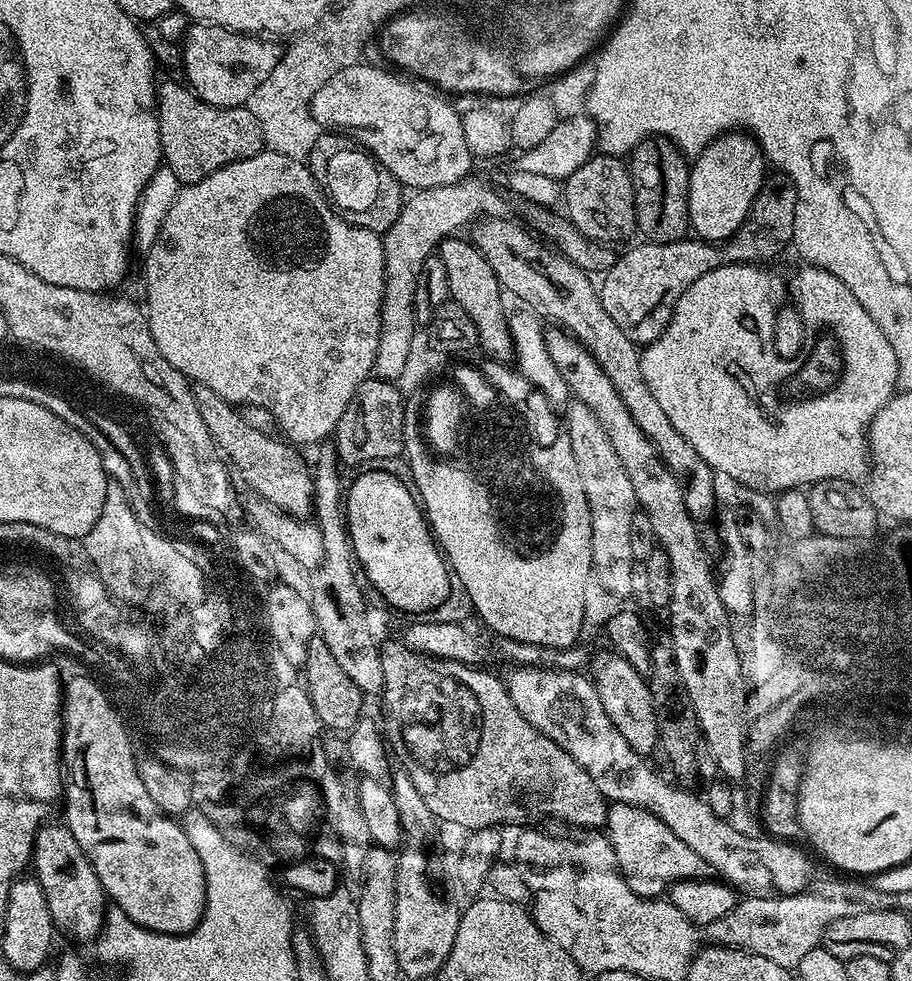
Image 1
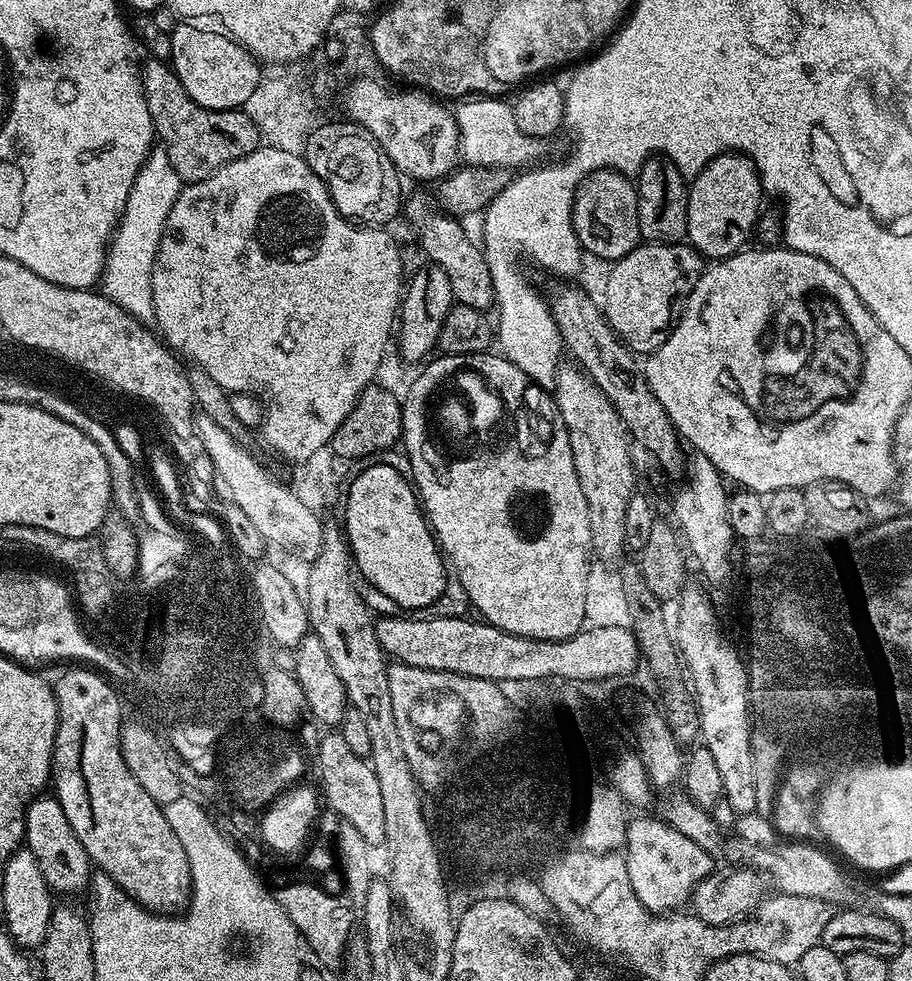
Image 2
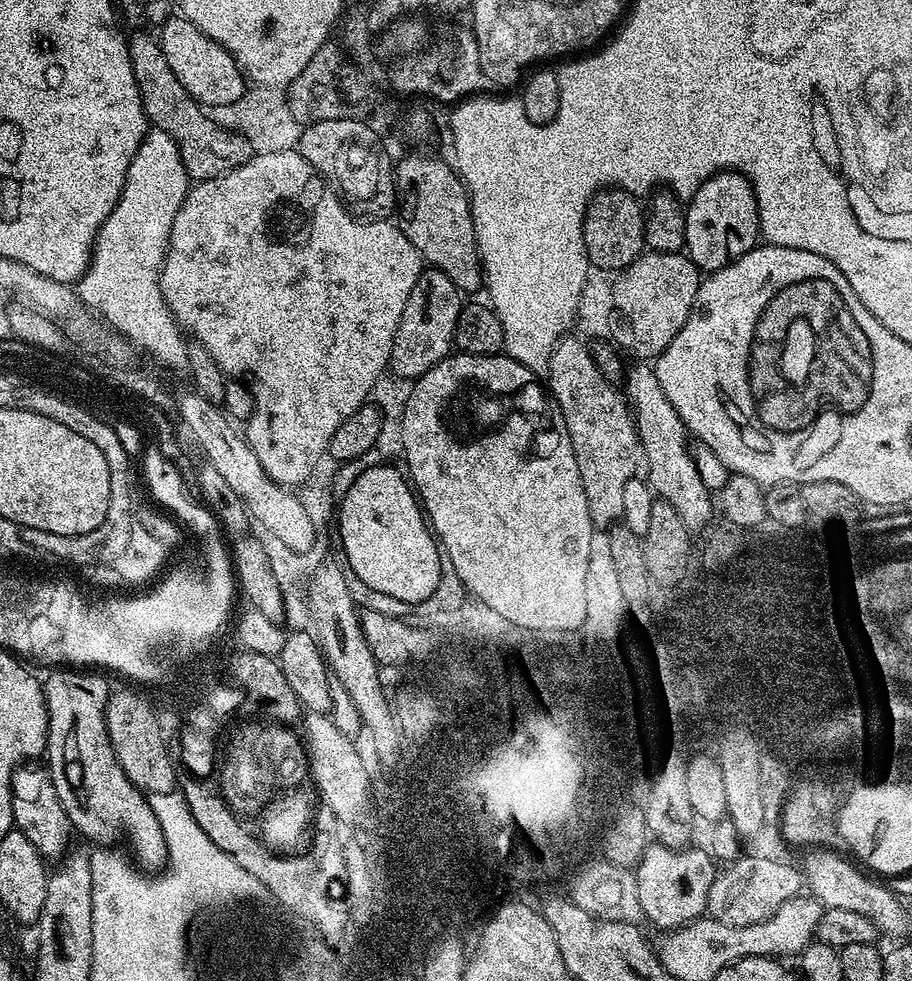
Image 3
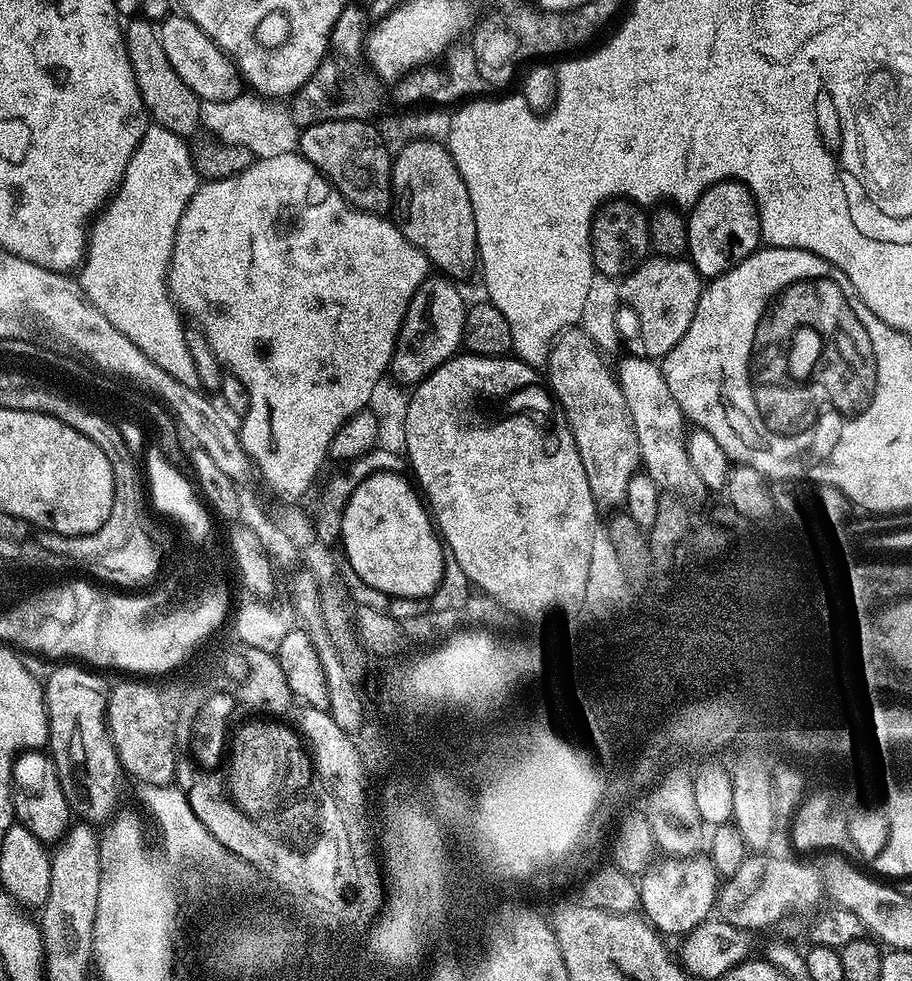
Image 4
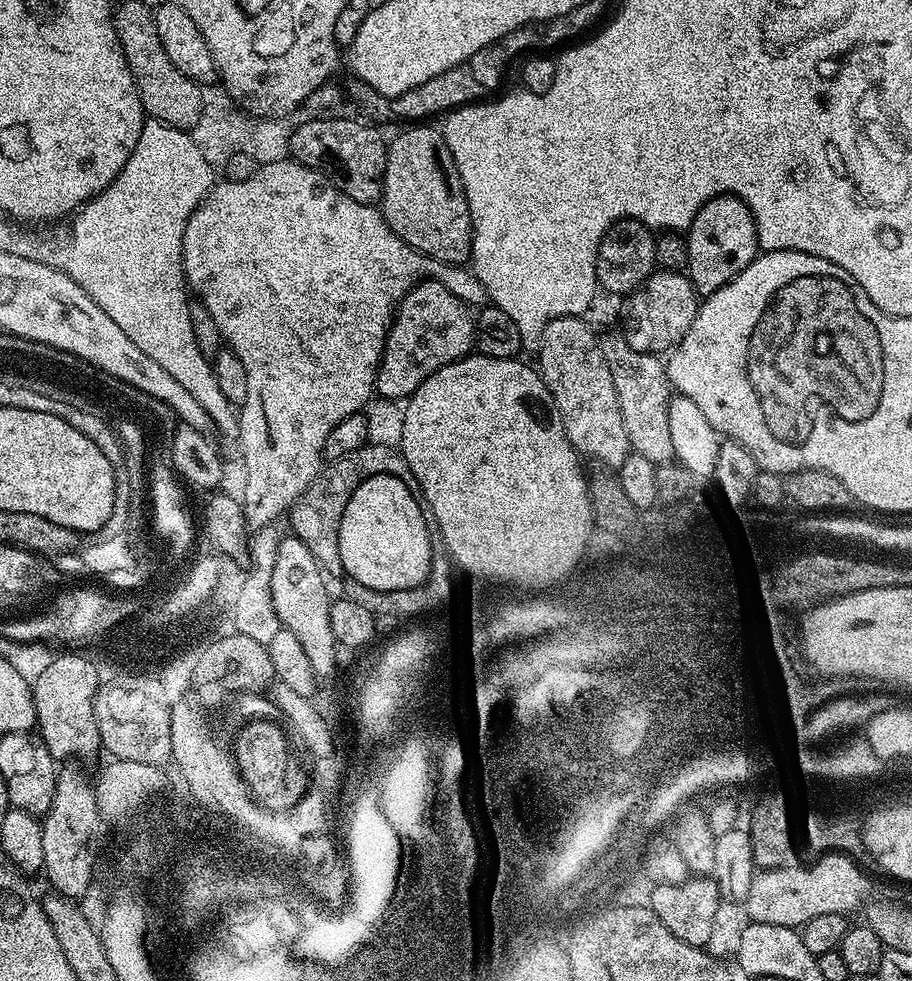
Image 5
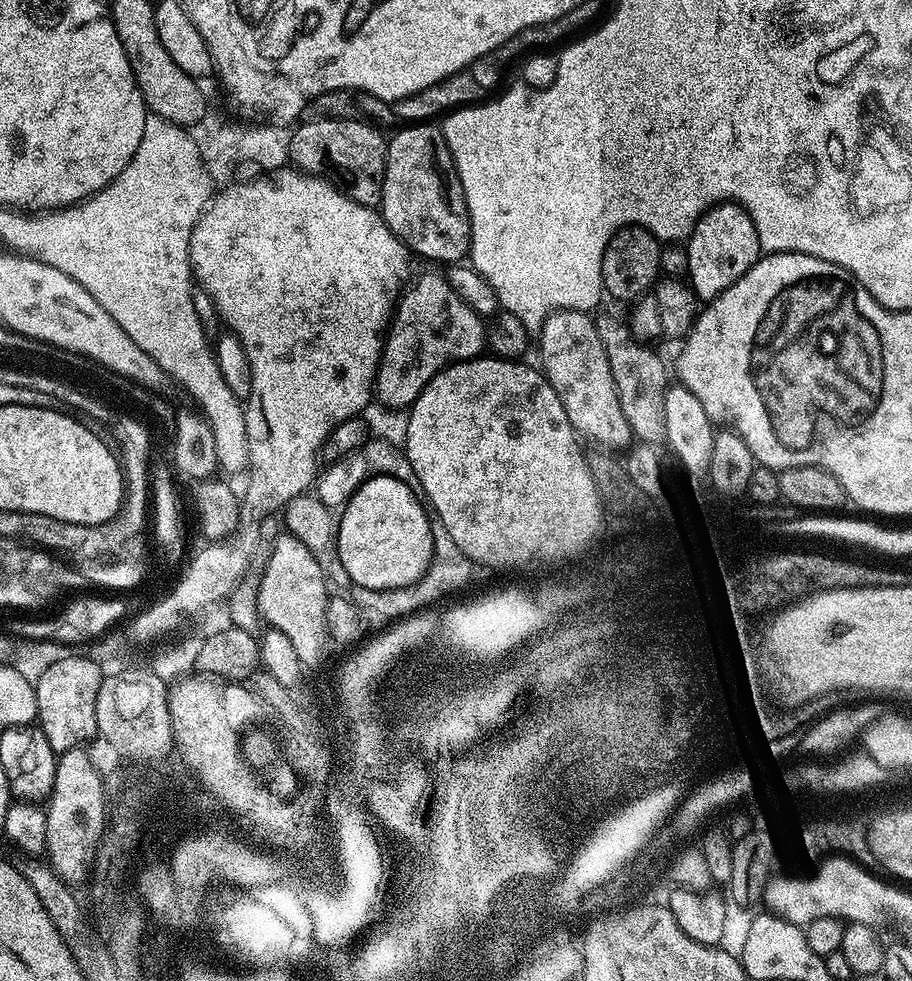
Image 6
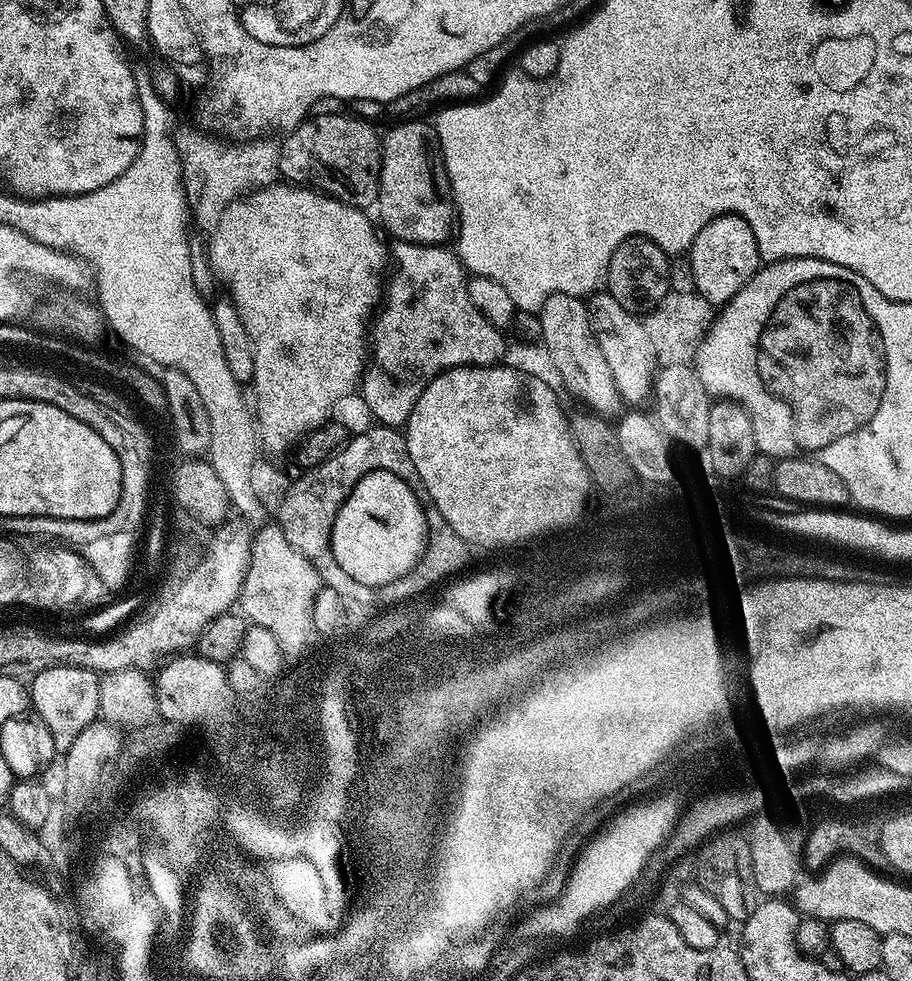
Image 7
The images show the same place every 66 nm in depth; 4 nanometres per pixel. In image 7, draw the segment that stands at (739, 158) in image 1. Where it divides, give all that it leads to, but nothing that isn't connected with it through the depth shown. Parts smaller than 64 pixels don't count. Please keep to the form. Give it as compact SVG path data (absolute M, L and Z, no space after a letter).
M721 214L706 222L706 226L698 230L698 238L694 238L686 258L694 270L695 293L713 306L727 304L762 267L754 230L750 230L750 226L742 217L731 214Z

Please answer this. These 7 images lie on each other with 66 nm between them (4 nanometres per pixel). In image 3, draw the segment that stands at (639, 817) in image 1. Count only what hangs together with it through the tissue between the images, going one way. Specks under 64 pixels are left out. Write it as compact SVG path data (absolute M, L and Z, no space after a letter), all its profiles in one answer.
M652 842L640 854L635 865L638 902L643 919L664 928L660 930L683 928L705 915L710 886L718 868L707 851L704 853L696 847L667 848L662 843Z

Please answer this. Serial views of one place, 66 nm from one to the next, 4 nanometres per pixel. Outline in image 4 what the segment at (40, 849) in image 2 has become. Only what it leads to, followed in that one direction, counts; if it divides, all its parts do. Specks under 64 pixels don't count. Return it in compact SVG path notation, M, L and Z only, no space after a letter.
M25 750L12 761L12 815L34 838L52 846L70 826L70 805L58 778L56 763L44 750Z

